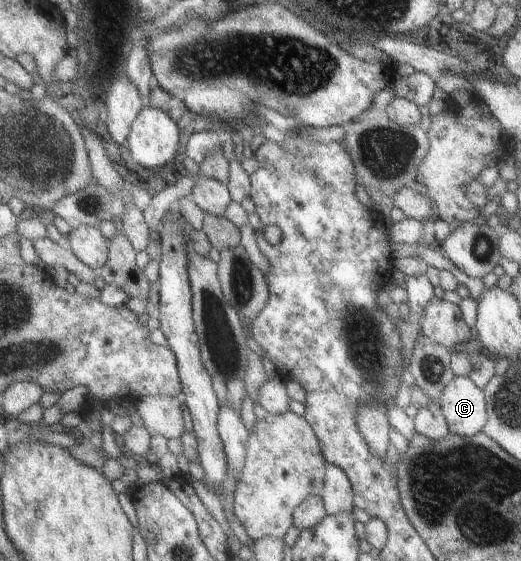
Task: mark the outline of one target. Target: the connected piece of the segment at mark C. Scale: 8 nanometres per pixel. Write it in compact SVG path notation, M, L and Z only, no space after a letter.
M468 376L452 378L438 400L449 433L466 438L483 430L487 422L484 394Z

